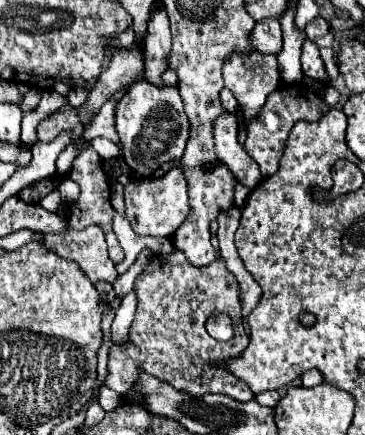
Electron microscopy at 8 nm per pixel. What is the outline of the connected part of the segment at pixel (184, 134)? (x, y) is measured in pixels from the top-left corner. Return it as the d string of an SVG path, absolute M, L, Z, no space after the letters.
M136 82L136 88L130 88L130 92L126 92L116 106L116 130L124 146L124 160L138 176L150 176L166 162L180 160L190 138L190 124L188 116L184 116L178 86Z

